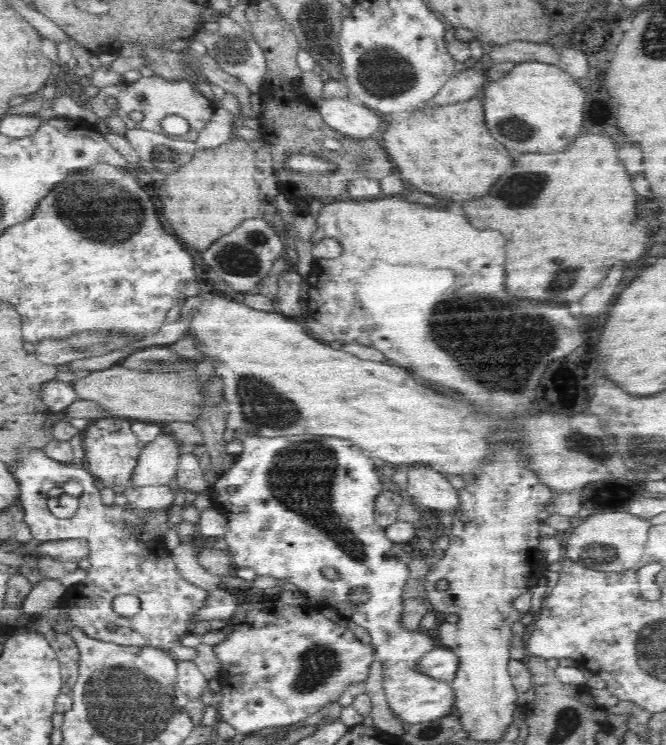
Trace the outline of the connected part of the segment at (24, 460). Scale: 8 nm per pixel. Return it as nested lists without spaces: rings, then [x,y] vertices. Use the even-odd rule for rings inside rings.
[[[19,448],[19,459],[12,465],[15,467],[13,474],[18,479],[20,487],[20,504],[23,506],[26,525],[30,527],[30,533],[34,542],[43,543],[48,541],[59,541],[64,539],[86,539],[90,552],[87,556],[92,568],[86,571],[86,577],[83,581],[75,586],[68,587],[68,590],[62,597],[58,598],[55,607],[59,610],[51,620],[42,620],[39,613],[22,614],[18,618],[14,626],[6,628],[8,635],[14,631],[16,633],[25,633],[26,631],[44,632],[44,634],[52,634],[52,624],[56,625],[60,621],[67,623],[67,628],[76,627],[84,634],[109,643],[116,643],[124,646],[148,646],[156,647],[166,651],[172,655],[174,662],[193,661],[196,658],[196,649],[186,647],[180,644],[180,640],[190,633],[192,624],[195,622],[192,618],[196,612],[203,606],[208,591],[198,588],[195,584],[184,580],[178,572],[176,563],[168,549],[164,546],[164,539],[150,535],[150,531],[146,529],[146,522],[141,519],[142,513],[152,511],[168,511],[168,507],[172,506],[175,495],[168,485],[164,486],[147,486],[133,487],[128,486],[124,489],[128,506],[124,508],[118,505],[105,505],[100,498],[100,490],[94,485],[94,476],[86,469],[83,463],[78,461],[72,463],[64,463],[62,461],[50,458],[46,453],[39,449]],[[67,480],[76,480],[83,486],[83,492],[78,497],[78,508],[76,515],[59,519],[52,515],[46,501],[48,499],[48,491],[54,487],[62,487]],[[121,594],[134,595],[140,599],[139,614],[132,618],[122,617],[112,610],[112,603],[116,596]],[[108,626],[116,626],[116,629],[110,631]]]

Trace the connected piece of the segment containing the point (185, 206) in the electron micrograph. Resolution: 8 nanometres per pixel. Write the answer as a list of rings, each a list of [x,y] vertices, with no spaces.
[[[232,138],[228,143],[221,144],[216,148],[199,149],[190,162],[178,169],[178,172],[164,177],[164,182],[155,192],[164,206],[164,218],[170,222],[174,234],[182,240],[184,246],[192,246],[196,250],[210,248],[212,242],[222,238],[224,234],[230,234],[243,220],[261,217],[262,210],[258,208],[258,195],[260,185],[254,179],[256,164],[254,163],[255,152],[250,149],[248,142]]]

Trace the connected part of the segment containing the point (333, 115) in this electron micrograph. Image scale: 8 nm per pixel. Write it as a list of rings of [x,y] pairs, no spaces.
[[[322,98],[319,113],[328,127],[354,139],[366,139],[380,130],[380,116],[354,98]]]

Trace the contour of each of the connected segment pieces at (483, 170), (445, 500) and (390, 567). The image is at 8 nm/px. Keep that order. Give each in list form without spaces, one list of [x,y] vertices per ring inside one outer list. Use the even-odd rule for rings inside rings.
[[[481,95],[440,108],[423,104],[402,116],[394,116],[394,120],[402,122],[390,122],[384,132],[384,146],[402,176],[418,190],[454,202],[482,198],[514,162],[510,160],[512,156],[508,149],[490,136],[483,113]],[[490,152],[494,154],[494,160],[482,160],[488,158]]]
[[[412,464],[408,466],[407,471],[407,491],[410,496],[413,496],[414,500],[418,500],[419,506],[426,506],[426,510],[438,510],[436,514],[448,513],[450,515],[456,514],[456,510],[460,508],[460,498],[458,498],[458,492],[452,488],[452,484],[444,478],[442,474],[436,472],[433,468],[429,466],[424,466],[424,464]]]
[[[239,434],[239,439],[243,444],[242,454],[239,454],[236,461],[233,461],[232,468],[226,470],[226,472],[222,474],[222,477],[219,477],[218,480],[212,484],[213,488],[210,493],[214,507],[220,511],[220,514],[228,519],[226,534],[224,534],[222,538],[227,544],[228,551],[231,553],[234,564],[238,568],[252,568],[252,570],[260,576],[274,576],[274,578],[280,580],[280,583],[290,582],[290,584],[295,584],[302,592],[308,592],[308,590],[310,590],[310,592],[320,592],[320,590],[324,590],[324,592],[318,594],[318,596],[324,596],[324,602],[321,602],[322,604],[328,604],[326,600],[332,600],[332,598],[336,600],[336,598],[338,598],[338,602],[332,600],[332,604],[336,604],[334,610],[338,610],[341,615],[346,614],[346,616],[344,616],[346,619],[352,620],[352,622],[356,622],[358,626],[362,626],[362,628],[368,630],[371,636],[371,644],[375,647],[376,659],[382,662],[384,678],[383,689],[387,703],[391,708],[391,711],[398,715],[405,725],[419,724],[420,722],[432,722],[438,720],[438,718],[450,716],[450,714],[454,712],[455,706],[454,689],[451,687],[450,683],[424,675],[420,673],[420,671],[414,669],[424,655],[436,648],[436,642],[434,642],[435,636],[433,633],[422,629],[408,631],[408,629],[405,629],[400,624],[403,610],[404,584],[406,584],[410,572],[408,572],[409,568],[404,564],[404,561],[398,560],[396,556],[392,556],[390,550],[392,550],[395,542],[388,539],[384,528],[375,522],[375,498],[378,496],[378,493],[384,490],[382,488],[384,483],[382,480],[383,476],[381,475],[377,462],[374,462],[374,460],[370,458],[367,455],[367,452],[364,452],[360,446],[345,438],[318,436],[314,434],[306,434],[306,436],[294,435],[290,436],[290,438],[288,438],[288,436],[264,437]],[[326,566],[336,568],[340,574],[339,578],[330,580],[322,576],[322,568],[326,568]],[[359,588],[370,590],[370,598],[368,598],[366,602],[354,604],[354,602],[348,600],[348,594],[352,594],[352,590],[357,590]]]

